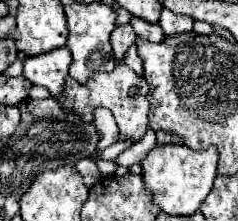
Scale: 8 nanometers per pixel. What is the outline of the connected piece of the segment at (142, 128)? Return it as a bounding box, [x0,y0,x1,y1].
[58,65,148,139]

